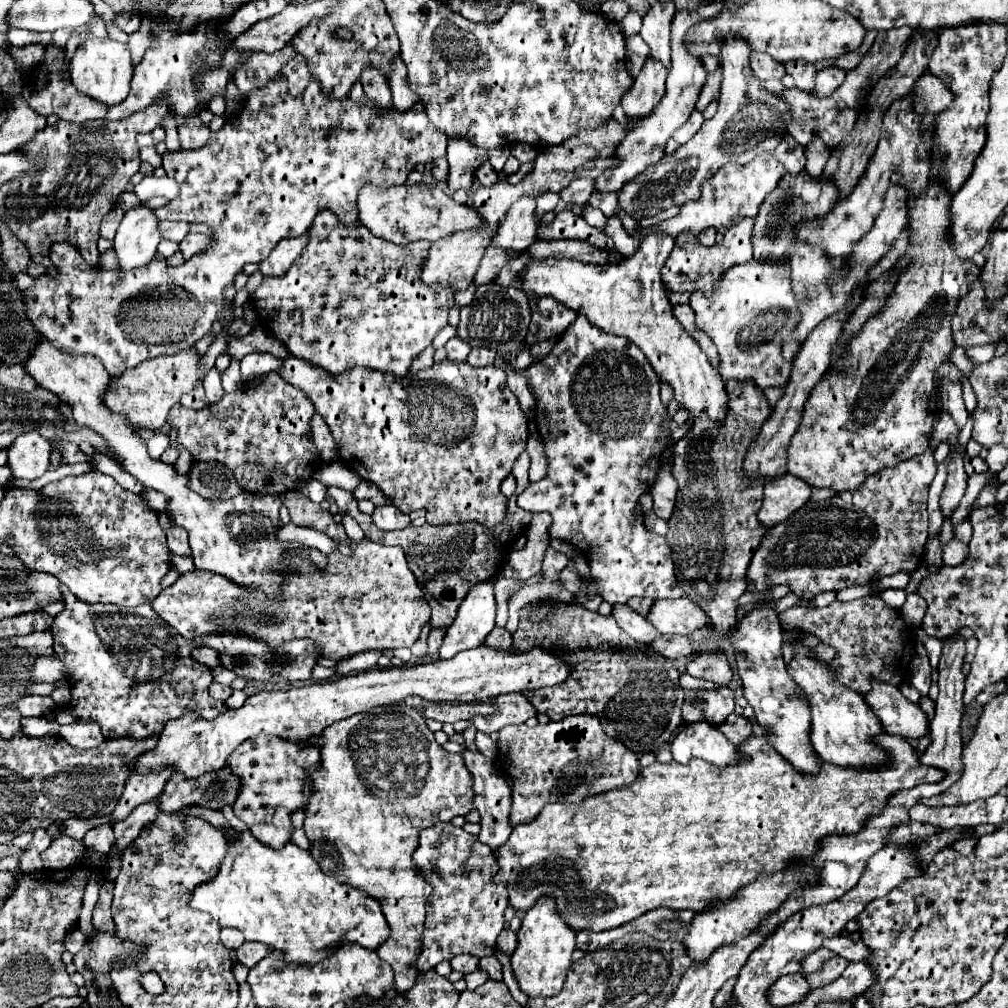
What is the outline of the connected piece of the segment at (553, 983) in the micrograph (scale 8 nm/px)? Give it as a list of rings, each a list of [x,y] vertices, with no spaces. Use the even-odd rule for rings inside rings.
[[[542,897],[522,921],[518,931],[518,947],[510,957],[510,965],[514,977],[528,997],[554,997],[562,991],[566,981],[566,971],[572,963],[572,951],[576,947],[576,933],[562,921],[562,917],[554,909],[554,899]]]

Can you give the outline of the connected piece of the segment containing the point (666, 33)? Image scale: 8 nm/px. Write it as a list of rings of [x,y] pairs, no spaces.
[[[656,1],[642,17],[640,37],[650,45],[650,55],[670,67],[670,25],[674,15],[674,3]]]

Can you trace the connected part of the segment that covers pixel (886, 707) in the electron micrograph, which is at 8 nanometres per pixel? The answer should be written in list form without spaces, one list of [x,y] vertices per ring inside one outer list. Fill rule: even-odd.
[[[872,683],[872,691],[866,695],[866,703],[882,721],[888,735],[900,735],[904,739],[920,739],[928,735],[928,715],[918,703],[908,701],[898,687],[888,683]]]

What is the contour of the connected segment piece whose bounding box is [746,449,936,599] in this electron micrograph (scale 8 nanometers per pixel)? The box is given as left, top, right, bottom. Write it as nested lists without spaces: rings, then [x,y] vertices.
[[[924,451],[922,455],[900,463],[898,467],[882,469],[878,475],[870,475],[862,487],[854,491],[836,493],[832,499],[806,503],[798,511],[794,511],[786,521],[772,527],[760,547],[756,549],[748,573],[746,583],[748,591],[760,593],[768,591],[774,585],[786,585],[800,599],[814,599],[822,591],[838,591],[850,585],[872,585],[882,577],[894,575],[898,571],[916,571],[924,557],[924,545],[928,539],[928,487],[936,475],[936,463],[932,451]]]

